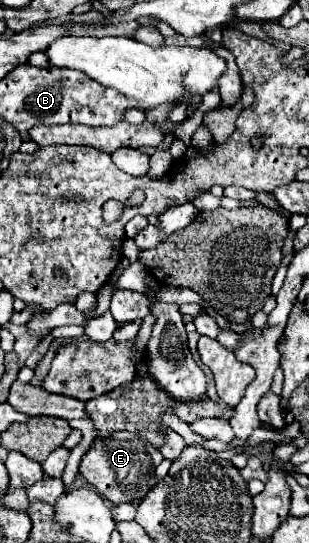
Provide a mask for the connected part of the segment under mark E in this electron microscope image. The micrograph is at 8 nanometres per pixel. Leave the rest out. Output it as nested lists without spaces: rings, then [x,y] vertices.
[[[119,432],[107,440],[95,440],[81,460],[81,476],[109,502],[129,504],[137,498],[143,498],[155,486],[155,468],[161,464],[163,456],[153,448],[145,438]]]

